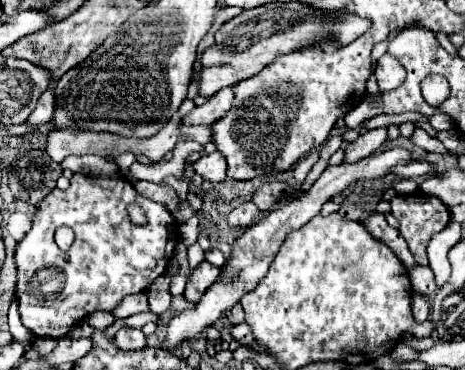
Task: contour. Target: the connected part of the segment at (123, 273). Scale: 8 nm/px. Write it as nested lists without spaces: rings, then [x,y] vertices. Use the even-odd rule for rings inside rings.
[[[74,173],[70,187],[66,191],[52,189],[32,219],[32,229],[16,247],[16,267],[18,267],[18,297],[20,297],[20,319],[26,329],[36,337],[62,339],[68,331],[80,323],[92,311],[114,311],[126,295],[146,291],[168,267],[174,247],[178,243],[178,223],[172,219],[170,211],[142,197],[128,179],[122,177],[88,177]],[[128,205],[140,205],[146,215],[146,225],[132,223],[128,215]],[[58,227],[70,227],[76,239],[68,251],[62,251],[54,241],[54,231]]]

